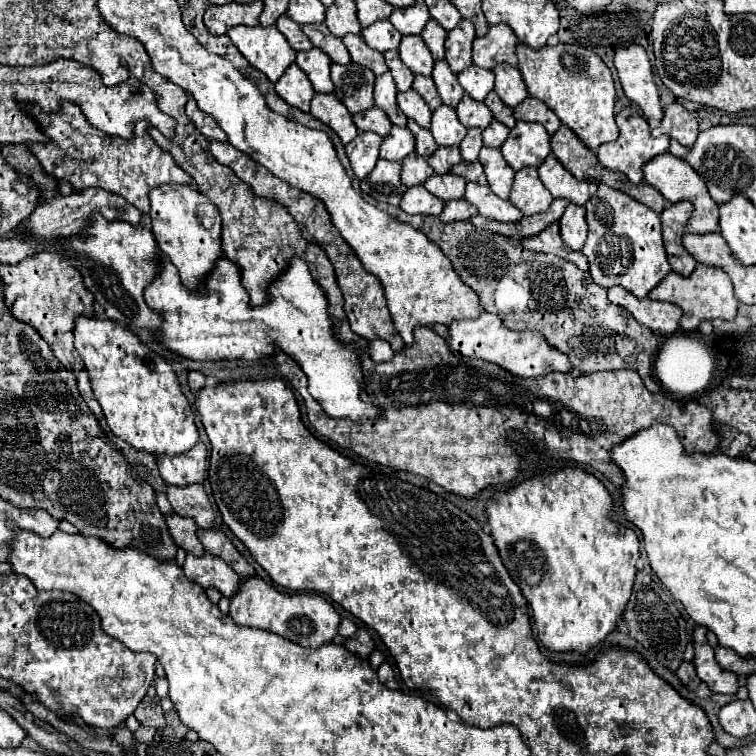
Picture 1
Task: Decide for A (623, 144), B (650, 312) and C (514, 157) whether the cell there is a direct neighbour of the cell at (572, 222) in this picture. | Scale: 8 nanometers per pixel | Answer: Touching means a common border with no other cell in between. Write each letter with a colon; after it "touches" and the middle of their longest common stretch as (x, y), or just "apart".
A: apart
B: apart
C: apart

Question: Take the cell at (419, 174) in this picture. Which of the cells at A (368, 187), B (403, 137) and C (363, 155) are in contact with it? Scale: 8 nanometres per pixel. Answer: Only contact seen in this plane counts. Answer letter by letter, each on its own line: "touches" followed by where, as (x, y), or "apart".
A: touches (399, 175)
B: touches (408, 155)
C: apart

